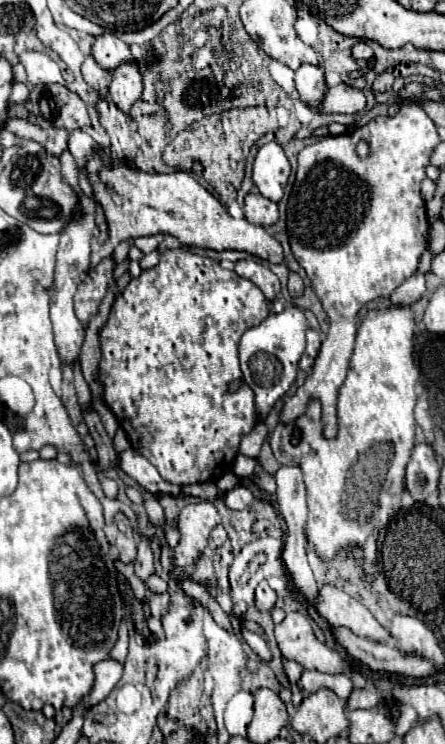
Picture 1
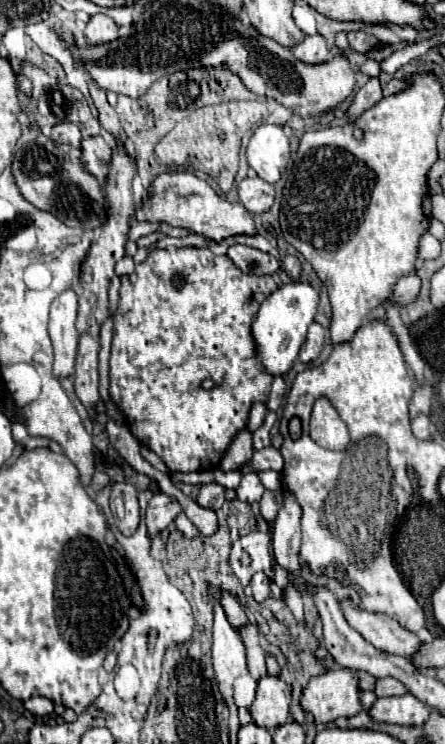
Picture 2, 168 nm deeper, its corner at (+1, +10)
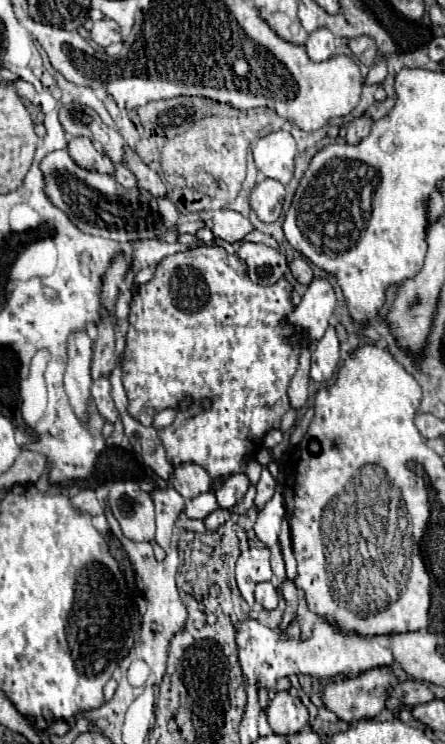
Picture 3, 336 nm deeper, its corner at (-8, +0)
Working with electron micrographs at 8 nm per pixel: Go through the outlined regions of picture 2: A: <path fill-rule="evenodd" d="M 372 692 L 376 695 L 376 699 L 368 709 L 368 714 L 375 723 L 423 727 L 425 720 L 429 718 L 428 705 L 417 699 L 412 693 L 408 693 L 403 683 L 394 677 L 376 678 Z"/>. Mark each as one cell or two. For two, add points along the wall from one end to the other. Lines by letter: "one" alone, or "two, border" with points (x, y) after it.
A: two, border (407, 693), (391, 695), (376, 698)

